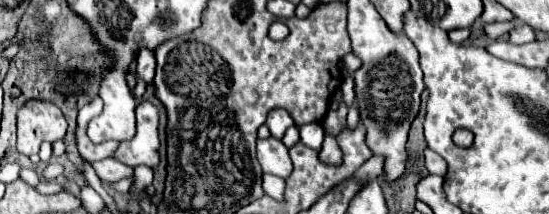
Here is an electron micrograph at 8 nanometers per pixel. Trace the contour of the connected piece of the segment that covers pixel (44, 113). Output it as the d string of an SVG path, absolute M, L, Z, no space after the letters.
M29 100L17 116L17 150L25 156L37 154L41 142L55 142L65 136L67 120L47 100Z

